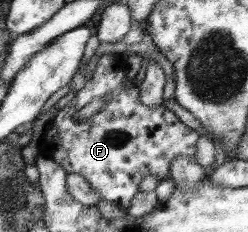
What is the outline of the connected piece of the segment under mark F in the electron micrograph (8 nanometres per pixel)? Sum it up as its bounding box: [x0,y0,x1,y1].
[41,54,199,209]

